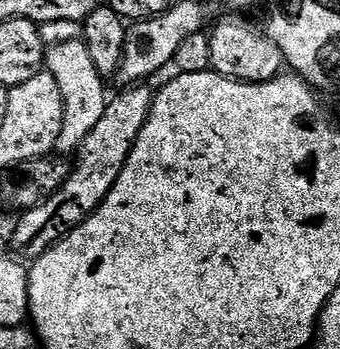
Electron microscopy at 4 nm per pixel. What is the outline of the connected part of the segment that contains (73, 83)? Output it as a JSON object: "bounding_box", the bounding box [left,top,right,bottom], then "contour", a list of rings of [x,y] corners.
{"bounding_box":[45,38,108,155],"contour":[[[81,38],[68,40],[66,43],[51,45],[47,48],[45,70],[53,75],[56,83],[60,83],[60,93],[64,98],[64,120],[61,124],[60,136],[56,139],[55,150],[62,155],[73,154],[93,127],[100,123],[104,115],[104,107],[108,100],[105,80],[99,75],[92,55]]]}

